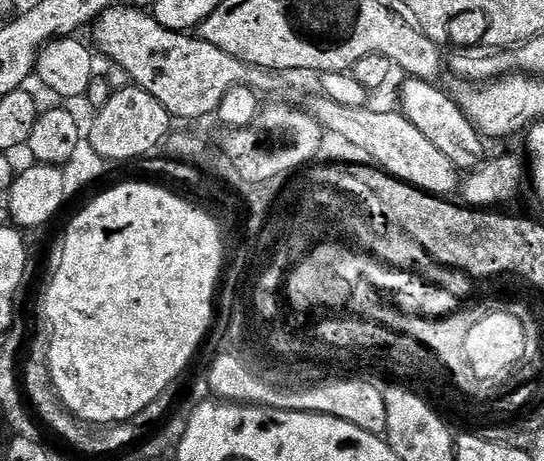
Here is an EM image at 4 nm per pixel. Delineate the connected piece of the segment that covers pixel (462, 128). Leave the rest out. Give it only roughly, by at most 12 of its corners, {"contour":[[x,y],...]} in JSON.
{"contour":[[406,78],[401,114],[458,172],[486,162],[486,140],[452,94]]}

